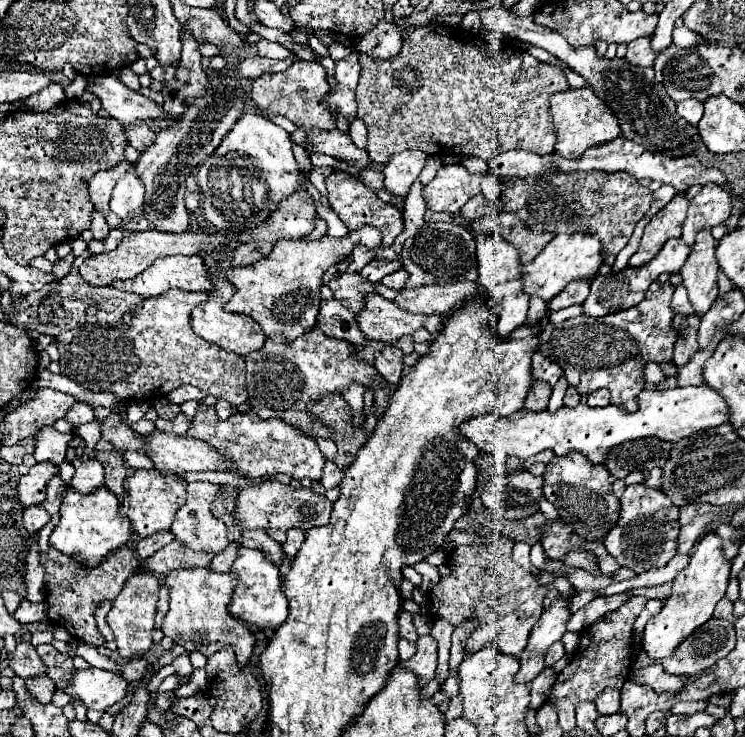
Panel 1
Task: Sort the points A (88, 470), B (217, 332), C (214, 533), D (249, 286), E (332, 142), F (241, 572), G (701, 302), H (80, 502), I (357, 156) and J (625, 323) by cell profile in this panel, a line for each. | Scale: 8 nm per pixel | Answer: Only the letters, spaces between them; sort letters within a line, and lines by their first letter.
A
B
C
D
E I
F
G
H
J

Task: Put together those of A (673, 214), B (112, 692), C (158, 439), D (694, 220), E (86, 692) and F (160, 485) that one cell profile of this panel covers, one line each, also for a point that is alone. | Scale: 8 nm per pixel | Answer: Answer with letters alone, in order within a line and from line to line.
A
B E
C
D
F

